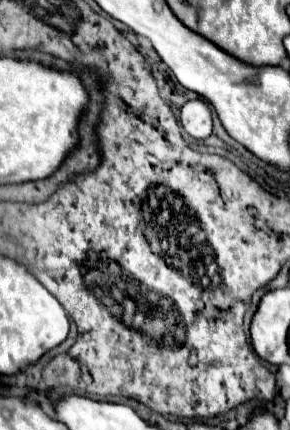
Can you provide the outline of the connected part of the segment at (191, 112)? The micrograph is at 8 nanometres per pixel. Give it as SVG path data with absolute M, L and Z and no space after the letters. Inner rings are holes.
M191 100L191 102L183 104L179 122L181 122L183 130L197 140L205 140L213 132L211 110L205 100Z

